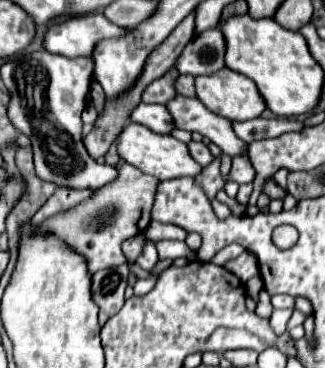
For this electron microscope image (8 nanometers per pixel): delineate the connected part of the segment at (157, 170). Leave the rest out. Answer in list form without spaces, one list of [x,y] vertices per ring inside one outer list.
[[[128,123],[122,133],[118,135],[118,153],[124,161],[138,167],[142,173],[156,177],[158,181],[178,179],[178,177],[198,177],[202,173],[202,165],[198,165],[190,153],[188,145],[174,139],[172,135],[160,135],[150,131],[140,123]]]

